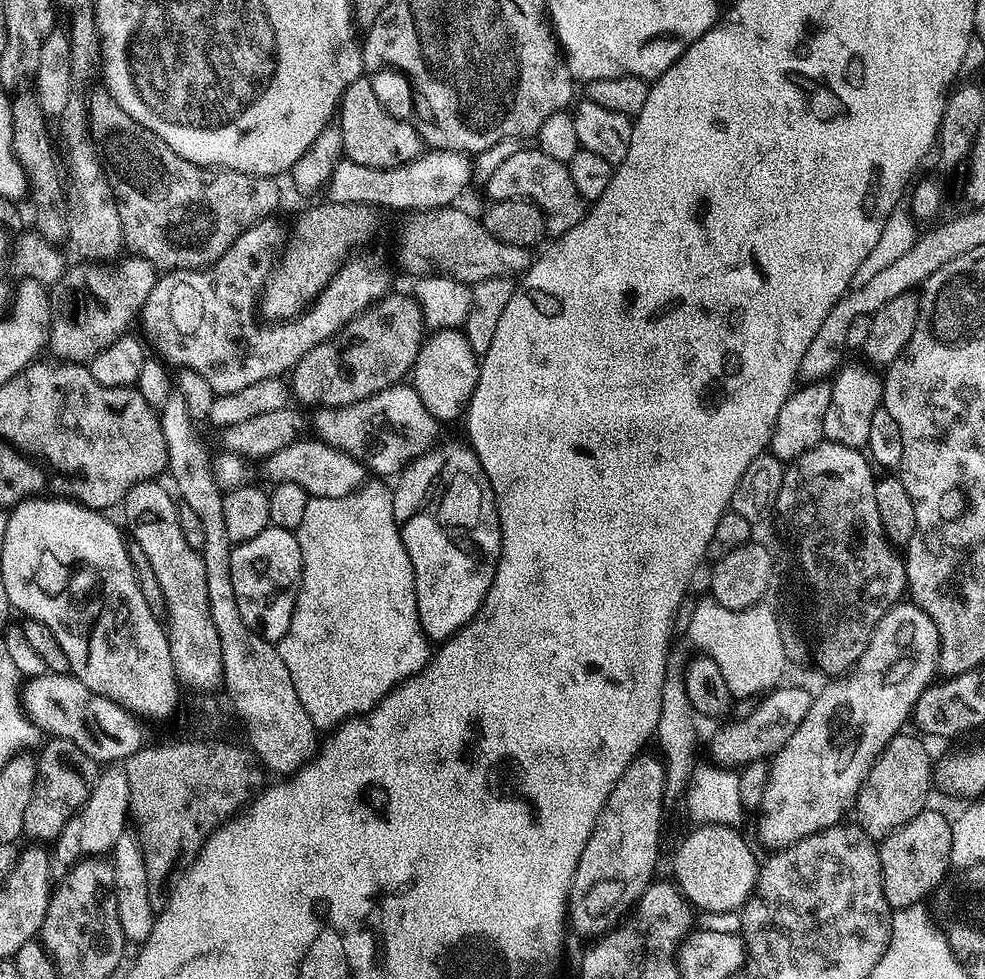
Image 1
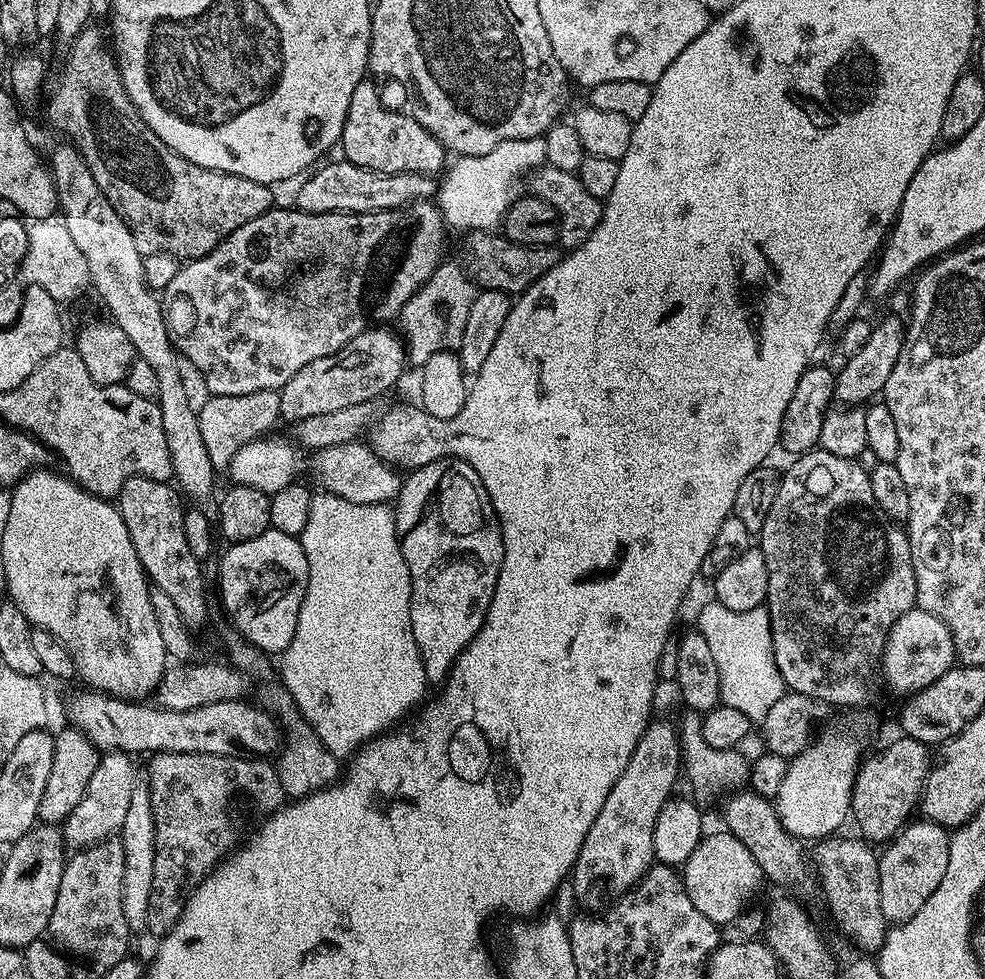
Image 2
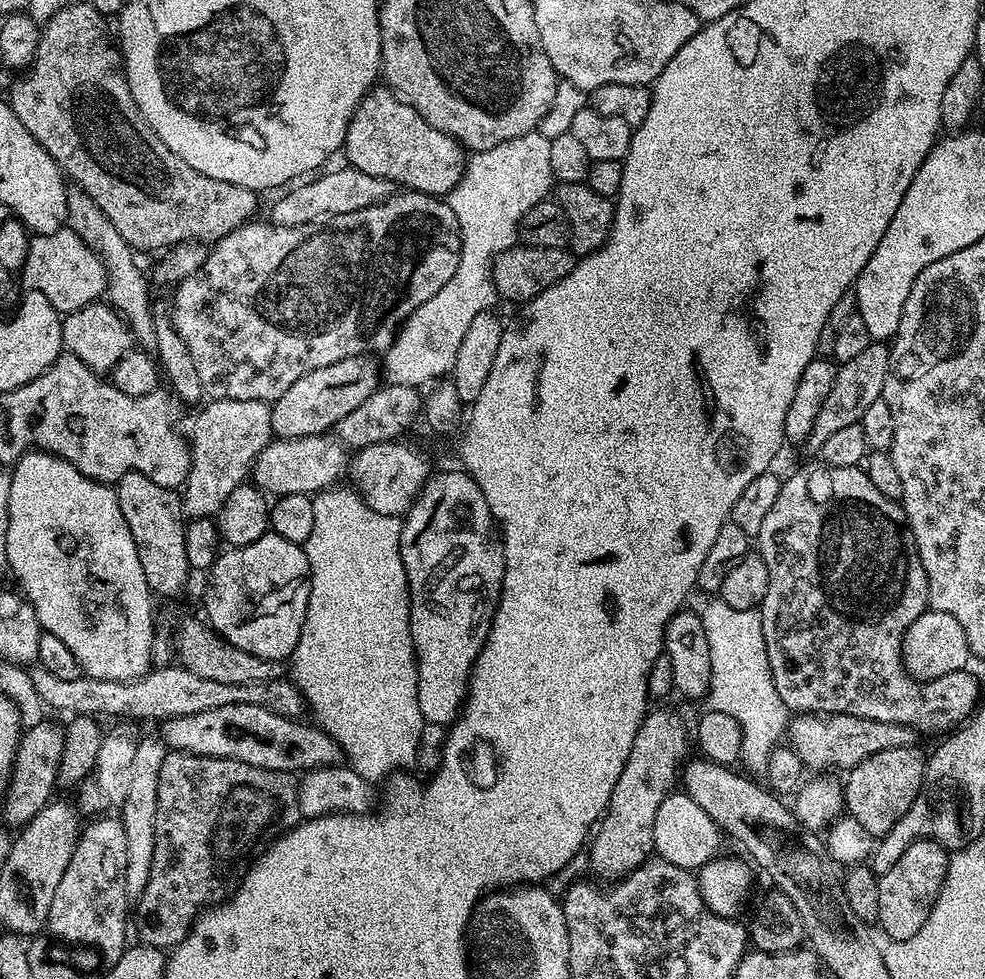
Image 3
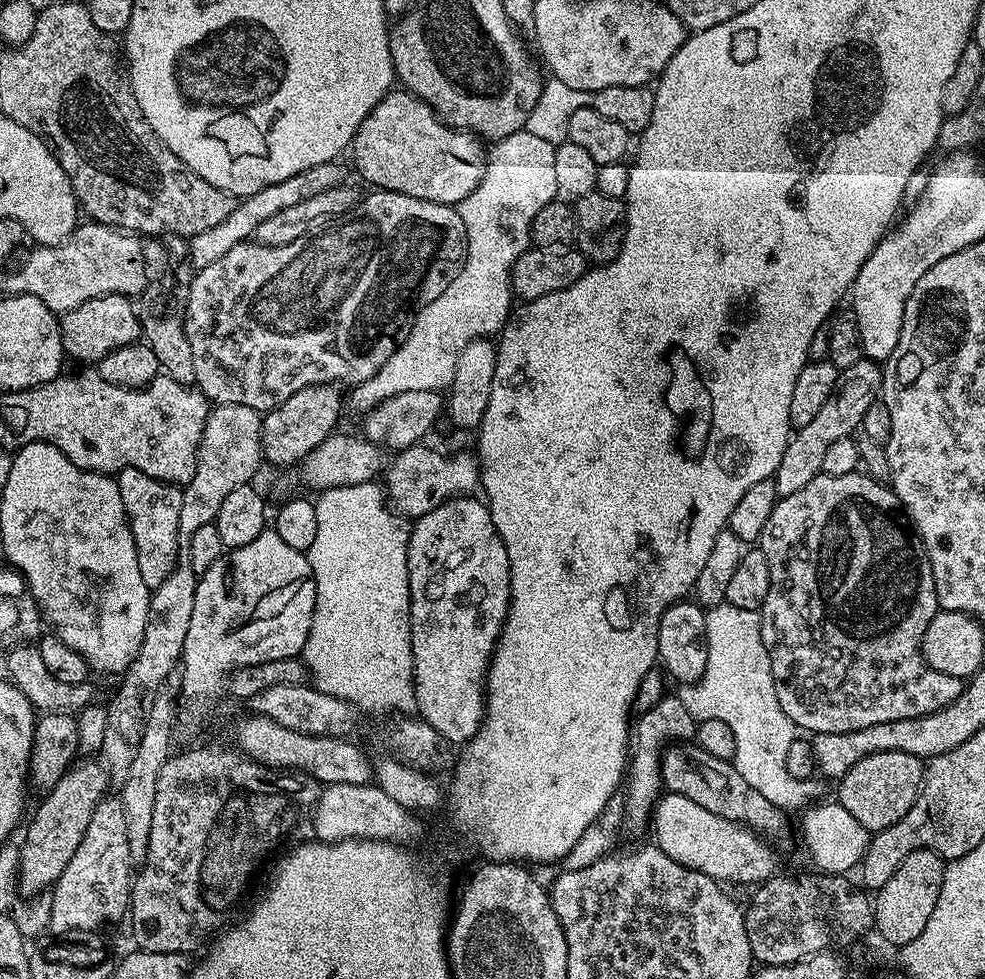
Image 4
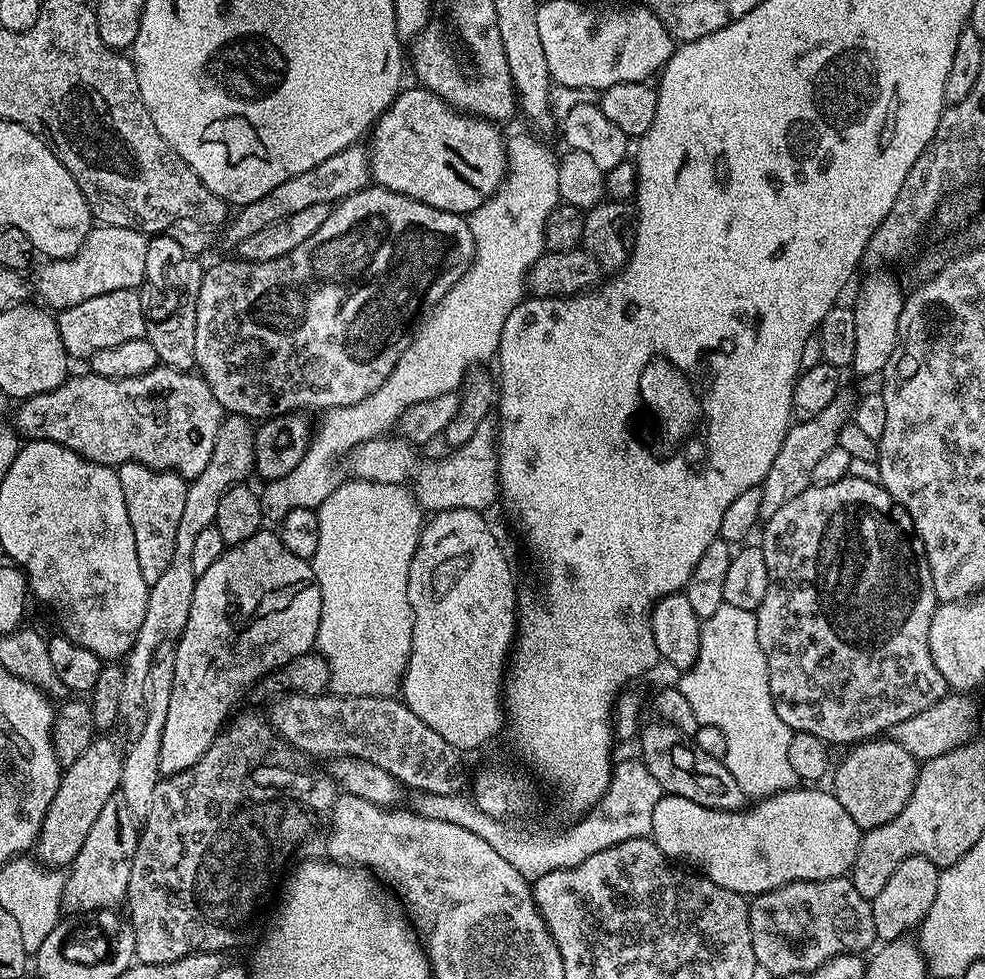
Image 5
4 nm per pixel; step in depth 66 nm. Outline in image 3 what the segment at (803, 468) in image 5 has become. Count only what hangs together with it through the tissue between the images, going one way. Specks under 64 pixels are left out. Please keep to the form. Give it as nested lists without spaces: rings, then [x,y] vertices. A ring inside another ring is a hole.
[[[873,342],[866,346],[866,350],[862,350],[862,354],[837,367],[834,386],[830,386],[830,395],[826,402],[822,402],[822,410],[818,410],[818,422],[814,430],[810,430],[806,441],[806,448],[809,448],[812,454],[819,453],[822,442],[826,442],[835,431],[842,430],[842,426],[858,424],[862,414],[866,414],[866,409],[883,397],[889,355],[890,348],[887,343]]]

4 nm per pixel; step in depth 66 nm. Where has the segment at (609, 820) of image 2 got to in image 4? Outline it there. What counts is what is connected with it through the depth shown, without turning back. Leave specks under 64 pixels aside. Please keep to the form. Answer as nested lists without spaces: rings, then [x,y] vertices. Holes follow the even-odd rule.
[[[665,694],[658,702],[658,706],[650,706],[650,710],[639,713],[636,720],[636,737],[630,740],[630,759],[626,765],[626,783],[622,788],[622,803],[627,827],[640,832],[644,823],[651,821],[654,816],[656,801],[662,795],[664,779],[660,773],[660,758],[669,744],[688,742],[695,737],[696,725],[694,718],[690,718],[686,706],[682,706],[679,695]]]

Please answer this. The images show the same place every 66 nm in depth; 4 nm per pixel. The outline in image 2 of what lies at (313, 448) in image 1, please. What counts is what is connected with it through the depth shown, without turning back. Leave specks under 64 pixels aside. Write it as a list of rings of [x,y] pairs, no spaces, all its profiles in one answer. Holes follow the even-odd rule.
[[[355,442],[330,446],[317,451],[314,458],[316,461],[312,464],[313,481],[311,480],[311,483],[317,489],[329,492],[331,496],[341,496],[346,498],[346,502],[354,502],[355,504],[388,504],[395,501],[400,494],[401,473],[393,465],[388,464],[382,458],[378,458],[378,454],[374,454],[374,450],[369,448],[367,443]]]

